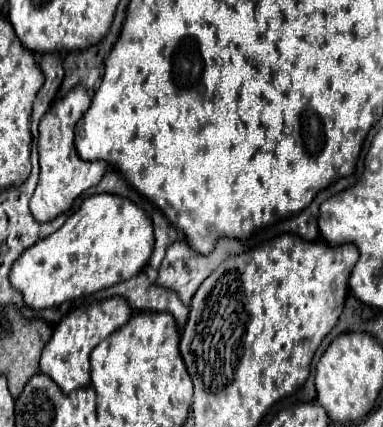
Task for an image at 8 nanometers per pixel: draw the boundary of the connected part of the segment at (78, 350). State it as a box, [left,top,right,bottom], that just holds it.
[40,297,132,393]

